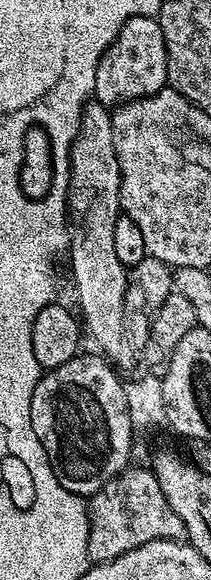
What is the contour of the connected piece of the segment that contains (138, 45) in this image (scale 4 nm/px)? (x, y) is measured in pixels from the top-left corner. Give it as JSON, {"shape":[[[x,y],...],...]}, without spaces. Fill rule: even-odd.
{"shape":[[[134,17],[121,27],[117,39],[100,59],[95,76],[94,100],[114,107],[128,99],[151,97],[167,85],[167,52],[158,20]]]}

